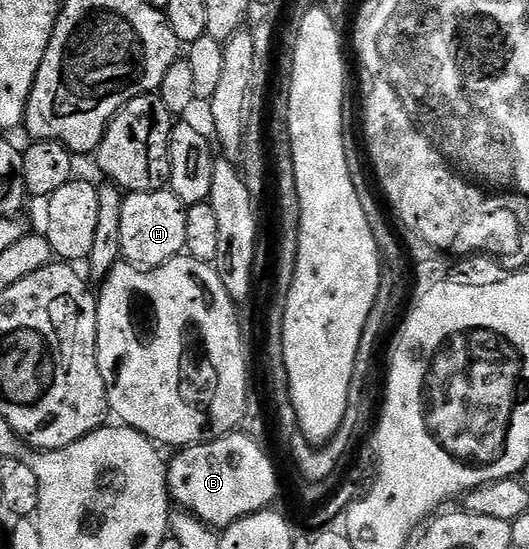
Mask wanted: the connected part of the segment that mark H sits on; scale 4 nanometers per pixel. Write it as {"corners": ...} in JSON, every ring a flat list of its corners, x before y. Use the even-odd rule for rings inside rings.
{"corners":[[170,190,130,192,122,202,121,257,135,268,157,268,186,249,188,208]]}

